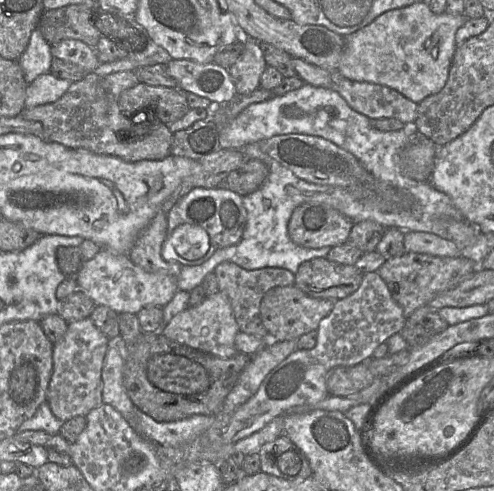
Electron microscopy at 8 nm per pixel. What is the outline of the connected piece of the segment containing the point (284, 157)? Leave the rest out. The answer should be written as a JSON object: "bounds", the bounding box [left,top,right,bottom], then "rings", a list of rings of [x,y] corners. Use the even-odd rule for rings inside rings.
{"bounds":[258,134,417,213],"rings":[[[285,134],[264,139],[258,144],[263,152],[299,178],[315,184],[341,187],[366,206],[386,213],[399,213],[410,211],[417,205],[407,190],[375,178],[353,154],[324,138],[306,134]]]}

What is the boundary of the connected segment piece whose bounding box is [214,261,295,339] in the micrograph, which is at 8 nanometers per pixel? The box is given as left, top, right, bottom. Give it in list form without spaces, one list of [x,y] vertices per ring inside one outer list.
[[[229,261],[220,263],[215,268],[214,273],[217,277],[219,291],[230,300],[240,331],[262,339],[269,339],[268,331],[260,315],[261,301],[264,295],[272,288],[293,286],[295,284],[295,274],[288,269],[280,267],[246,270]]]

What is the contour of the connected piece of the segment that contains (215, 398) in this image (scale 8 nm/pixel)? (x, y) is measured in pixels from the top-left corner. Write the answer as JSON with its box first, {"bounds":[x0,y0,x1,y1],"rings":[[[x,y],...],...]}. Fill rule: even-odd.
{"bounds":[123,332,250,422],"rings":[[[143,332],[133,342],[127,343],[127,355],[126,355],[124,370],[123,370],[123,381],[124,381],[124,385],[127,390],[127,393],[130,399],[132,400],[132,402],[134,403],[134,405],[143,413],[147,414],[148,416],[150,416],[152,419],[154,419],[157,422],[171,422],[171,421],[185,419],[193,415],[216,415],[220,411],[225,398],[235,386],[241,372],[248,364],[249,359],[250,359],[250,356],[247,356],[242,353],[238,353],[237,355],[231,358],[227,358],[227,359],[221,358],[215,355],[211,355],[211,354],[193,349],[189,346],[182,345],[176,341],[168,339],[162,333],[144,333]]]}

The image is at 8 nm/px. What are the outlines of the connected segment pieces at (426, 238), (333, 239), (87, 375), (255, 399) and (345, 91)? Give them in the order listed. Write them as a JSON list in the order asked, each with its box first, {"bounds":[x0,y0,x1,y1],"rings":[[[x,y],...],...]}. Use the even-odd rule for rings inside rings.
[{"bounds":[404,231,460,257],"rings":[[[409,231],[404,234],[405,252],[424,253],[438,257],[460,257],[454,242],[428,232]]]},{"bounds":[288,203,353,248],"rings":[[[304,203],[294,209],[288,223],[291,240],[305,248],[335,247],[347,242],[353,222],[322,203]]]},{"bounds":[45,318,109,421],"rings":[[[85,318],[68,323],[65,335],[54,343],[53,372],[45,402],[61,421],[75,416],[87,416],[90,411],[104,403],[102,370],[109,340],[90,318]]]},{"bounds":[222,272,406,443],"rings":[[[369,272],[363,275],[363,280],[360,285],[360,287],[351,295],[347,296],[346,298],[343,298],[341,300],[335,301],[334,307],[330,314],[326,317],[324,317],[318,326],[317,332],[318,332],[318,339],[317,344],[314,348],[309,350],[303,350],[303,349],[296,349],[293,353],[291,353],[286,359],[284,359],[280,364],[278,364],[263,380],[260,387],[258,388],[257,392],[249,399],[247,400],[241,407],[239,407],[235,413],[232,415],[232,417],[229,420],[229,423],[226,427],[226,429],[222,433],[222,438],[227,443],[233,443],[237,442],[241,439],[244,439],[251,434],[259,431],[262,429],[266,424],[271,422],[274,418],[278,416],[283,416],[287,412],[295,412],[295,411],[308,411],[308,410],[297,410],[297,408],[304,408],[309,405],[313,405],[323,399],[325,399],[329,393],[326,386],[326,375],[334,367],[337,366],[354,366],[356,364],[359,364],[361,362],[364,362],[366,360],[370,360],[373,358],[373,353],[375,349],[382,343],[385,343],[389,337],[396,333],[400,333],[404,326],[406,325],[406,317],[404,314],[403,309],[401,306],[393,299],[390,290],[387,287],[387,284],[385,281],[378,275],[377,272]]]},{"bounds":[334,74,418,125],"rings":[[[334,74],[334,89],[355,111],[370,120],[395,118],[406,125],[414,125],[418,104],[387,86],[351,81]]]}]

